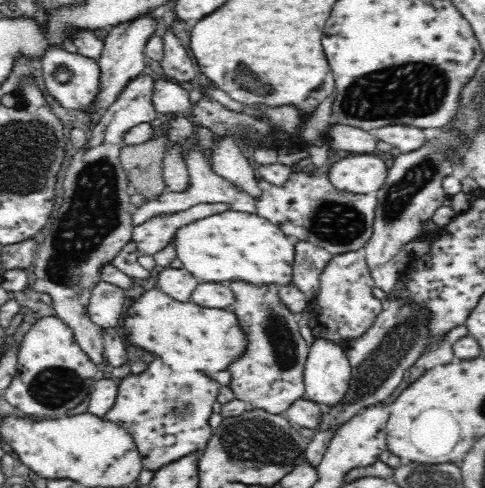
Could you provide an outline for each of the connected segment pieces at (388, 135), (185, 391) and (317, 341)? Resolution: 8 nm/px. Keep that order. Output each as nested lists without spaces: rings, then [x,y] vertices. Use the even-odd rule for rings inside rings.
[[[383,125],[371,131],[382,142],[388,142],[393,148],[398,148],[401,153],[418,150],[427,140],[424,129],[418,129],[409,125]]]
[[[153,360],[148,369],[140,374],[130,373],[125,378],[117,380],[118,394],[115,404],[104,414],[103,418],[125,428],[140,452],[142,464],[146,470],[158,470],[162,464],[174,463],[183,457],[197,452],[201,456],[212,438],[212,429],[208,418],[212,414],[212,405],[216,404],[221,385],[200,371],[190,371],[176,365],[168,365],[164,360]]]
[[[314,337],[303,372],[305,397],[330,406],[341,402],[350,380],[344,348],[324,337]]]

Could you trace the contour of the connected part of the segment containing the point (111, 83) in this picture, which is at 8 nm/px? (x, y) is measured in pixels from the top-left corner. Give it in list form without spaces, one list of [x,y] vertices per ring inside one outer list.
[[[146,12],[146,14],[138,16],[136,20],[114,24],[103,39],[104,48],[102,48],[100,58],[97,59],[101,68],[101,87],[97,99],[93,104],[96,112],[102,113],[116,100],[118,94],[122,92],[122,88],[132,78],[136,78],[138,74],[142,74],[147,59],[145,56],[145,46],[148,39],[155,34],[154,31],[158,26],[156,19],[151,14],[152,12]]]

